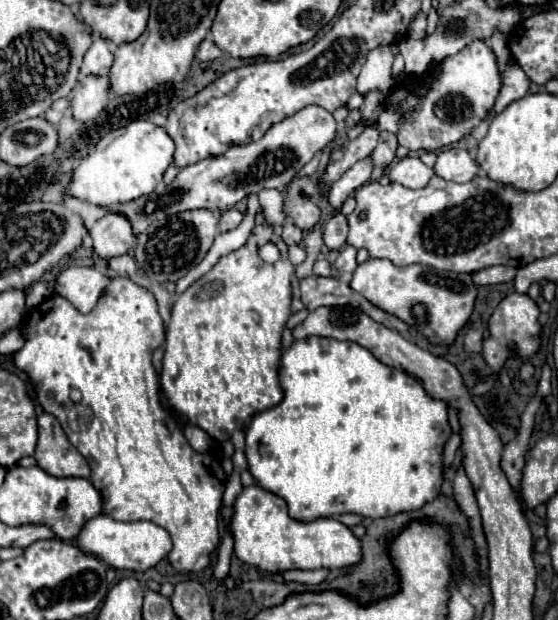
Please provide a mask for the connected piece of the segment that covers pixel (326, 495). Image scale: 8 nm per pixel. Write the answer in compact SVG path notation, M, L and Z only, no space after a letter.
M305 337L303 340L295 341L289 351L283 352L279 381L281 381L281 387L285 391L285 397L273 409L267 409L261 415L253 417L251 425L247 427L245 455L247 455L251 475L259 481L259 485L263 489L267 489L267 491L271 491L271 493L275 493L287 501L289 515L293 519L311 521L311 519L331 517L331 515L341 515L341 513L357 513L361 517L377 519L377 517L387 517L387 515L395 515L401 511L419 509L439 495L441 485L443 485L443 447L445 447L447 439L451 437L449 413L447 413L449 407L445 401L433 399L417 379L413 379L405 371L383 365L365 347L359 347L357 343L333 341L327 337Z

